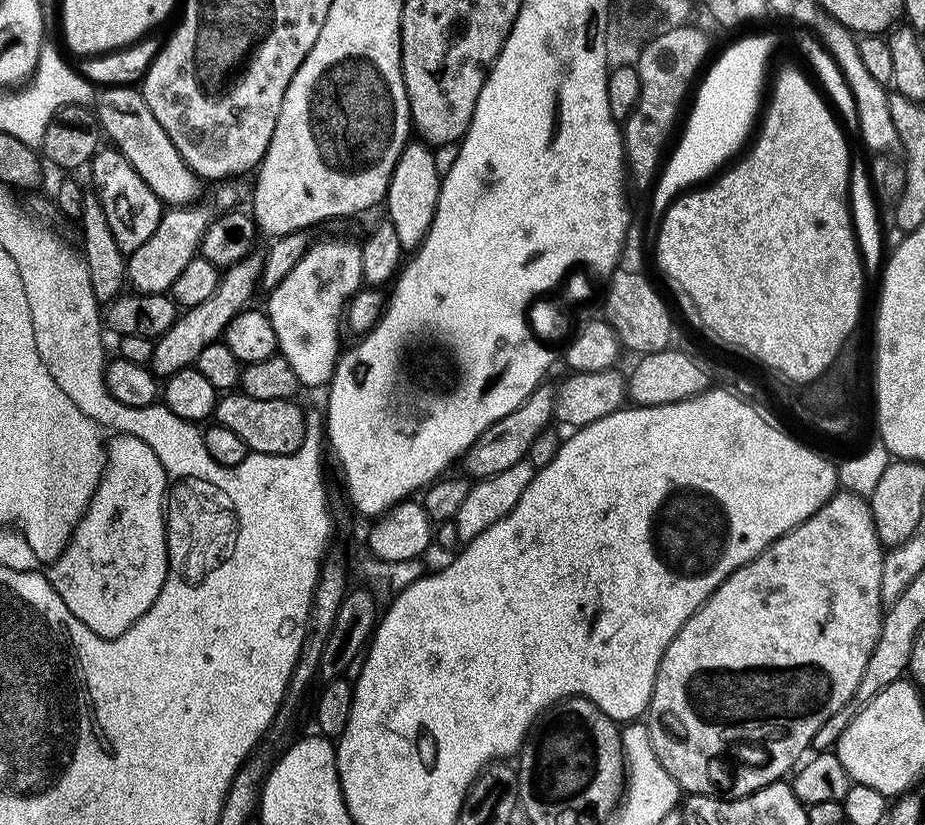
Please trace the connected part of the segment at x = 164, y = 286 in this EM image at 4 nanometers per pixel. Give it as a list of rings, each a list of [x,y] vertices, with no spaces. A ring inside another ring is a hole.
[[[204,204],[193,208],[172,208],[163,213],[157,229],[138,250],[127,257],[126,280],[135,291],[142,294],[164,294],[174,286],[174,278],[182,274],[186,262],[190,262],[200,251],[202,236],[212,225],[214,212]]]

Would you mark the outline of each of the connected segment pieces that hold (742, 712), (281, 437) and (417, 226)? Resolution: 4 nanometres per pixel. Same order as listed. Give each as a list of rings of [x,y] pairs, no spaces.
[[[838,492],[833,500],[825,499],[813,516],[762,550],[758,558],[734,570],[734,574],[730,574],[726,582],[722,582],[722,586],[710,594],[708,601],[681,626],[666,646],[657,668],[646,723],[650,730],[650,742],[654,742],[654,754],[658,754],[658,762],[666,766],[666,774],[670,774],[670,778],[674,778],[674,782],[678,782],[685,793],[739,800],[741,796],[749,796],[766,786],[783,781],[787,777],[784,775],[799,762],[800,755],[811,749],[814,734],[818,734],[818,726],[822,726],[826,718],[838,714],[838,710],[849,704],[852,695],[858,690],[862,682],[862,670],[866,670],[866,662],[878,642],[880,624],[886,615],[886,605],[880,597],[885,549],[880,548],[882,537],[876,533],[871,503],[855,492]]]
[[[239,390],[221,395],[216,402],[214,420],[217,425],[238,434],[249,452],[258,454],[294,454],[302,446],[306,434],[305,409],[296,405],[295,399],[271,402],[262,398],[250,398]]]
[[[410,142],[395,164],[384,203],[385,210],[388,210],[387,219],[403,242],[424,239],[432,224],[433,214],[436,213],[441,179],[442,173],[437,170],[435,153],[422,142]]]

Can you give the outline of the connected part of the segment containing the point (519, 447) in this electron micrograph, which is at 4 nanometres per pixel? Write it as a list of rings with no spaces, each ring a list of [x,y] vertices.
[[[548,386],[535,388],[530,394],[530,398],[526,398],[526,402],[522,402],[522,406],[518,406],[518,410],[510,410],[510,414],[506,414],[506,418],[498,418],[498,422],[494,422],[494,426],[490,426],[479,438],[474,442],[474,446],[470,446],[470,450],[465,452],[462,457],[462,465],[469,472],[469,477],[475,478],[477,481],[487,479],[489,476],[501,474],[519,460],[525,459],[533,445],[534,438],[541,435],[545,431],[544,428],[548,423],[554,420],[554,392],[548,389]]]

